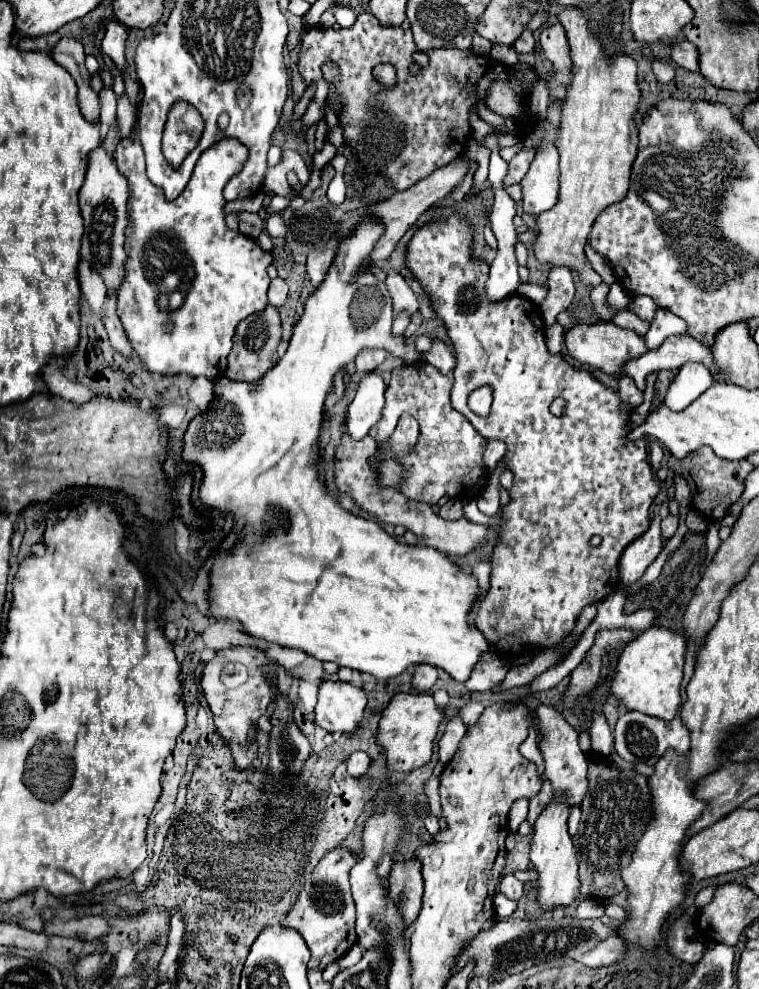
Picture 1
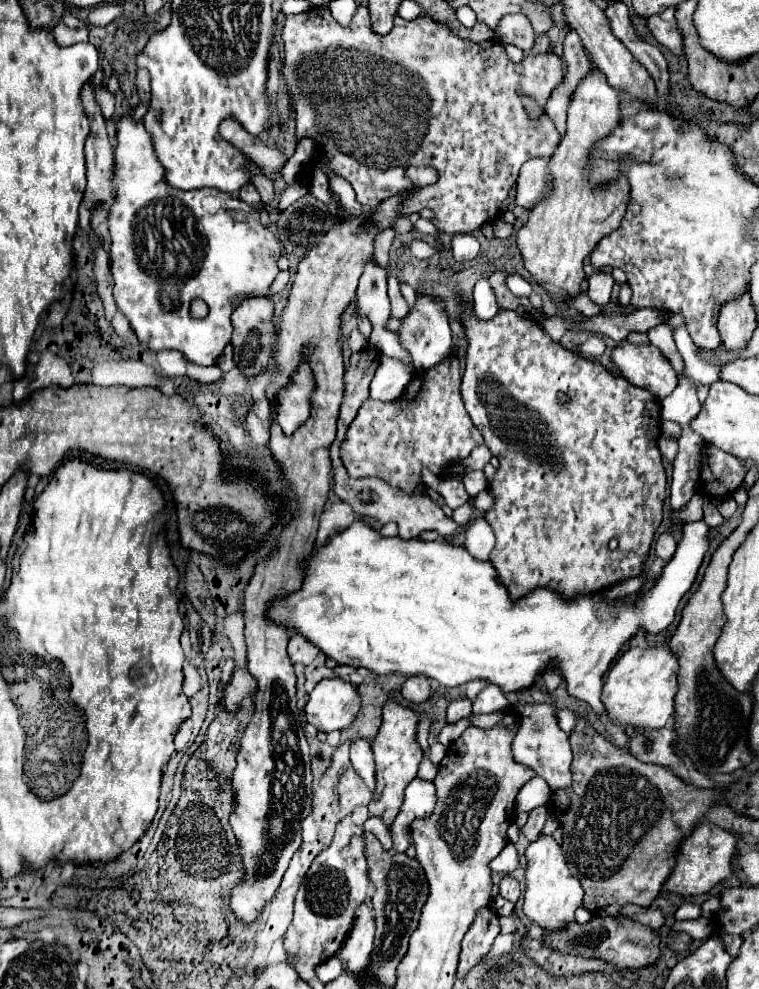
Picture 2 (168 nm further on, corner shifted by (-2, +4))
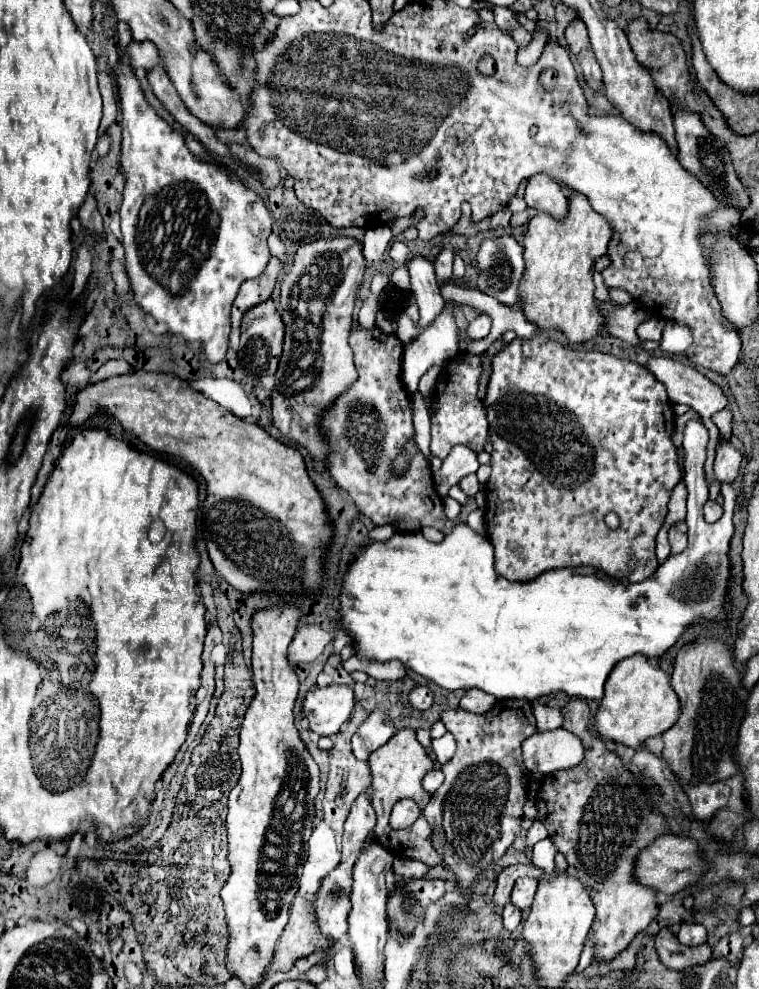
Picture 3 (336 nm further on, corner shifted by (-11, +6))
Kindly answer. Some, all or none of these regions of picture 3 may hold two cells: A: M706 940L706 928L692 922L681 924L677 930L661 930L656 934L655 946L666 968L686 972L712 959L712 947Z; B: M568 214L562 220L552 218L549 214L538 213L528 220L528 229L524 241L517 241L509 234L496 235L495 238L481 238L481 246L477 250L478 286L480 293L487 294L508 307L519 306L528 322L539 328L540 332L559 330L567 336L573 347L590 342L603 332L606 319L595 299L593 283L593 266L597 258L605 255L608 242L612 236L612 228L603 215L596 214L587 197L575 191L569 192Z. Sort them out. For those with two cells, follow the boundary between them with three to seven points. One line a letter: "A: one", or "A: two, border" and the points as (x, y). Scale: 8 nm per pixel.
A: two, border (675, 930), (674, 933), (678, 941), (684, 945), (695, 946), (703, 942), (705, 943)
B: two, border (521, 242), (524, 270), (517, 288), (519, 305)

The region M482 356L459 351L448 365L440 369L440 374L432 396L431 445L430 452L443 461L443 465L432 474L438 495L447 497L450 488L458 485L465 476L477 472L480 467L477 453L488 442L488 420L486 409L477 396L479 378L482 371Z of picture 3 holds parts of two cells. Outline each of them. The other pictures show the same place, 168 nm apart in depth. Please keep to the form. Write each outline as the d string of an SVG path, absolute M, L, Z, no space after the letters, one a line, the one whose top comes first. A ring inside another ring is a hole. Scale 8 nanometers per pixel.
M459 351L448 365L440 369L440 374L432 396L431 445L433 456L444 459L455 445L468 446L476 453L483 450L488 442L488 420L486 409L477 396L479 378L482 371L482 356Z
M455 445L442 460L443 465L432 477L438 495L445 499L450 488L458 485L465 476L477 472L480 464L477 453L464 445Z

